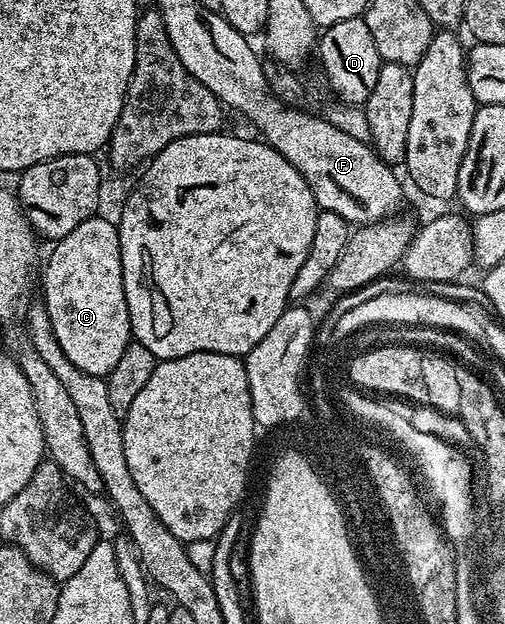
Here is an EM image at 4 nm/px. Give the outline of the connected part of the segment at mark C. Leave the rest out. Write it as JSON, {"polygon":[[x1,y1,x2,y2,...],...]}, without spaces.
{"polygon":[[92,217,81,221,81,225,77,225,77,229,73,229,73,233,69,233,64,239,58,240,54,244,55,247,51,251,51,256,46,256,45,262,41,267,41,291,43,287,42,302,49,313,49,321,53,325,53,333,57,337,57,341,61,345,61,349,65,353,65,357,69,357,69,361,73,361,73,365,77,365,77,369,81,369,90,375,106,377,113,369,113,365,117,365,117,361,121,358,121,353,125,353,128,343,132,342,131,334,131,318,129,317,129,309,125,301,125,289,123,288,123,262,121,261,121,245,119,244,119,229,114,222,111,223,107,219,99,219,100,217]]}

